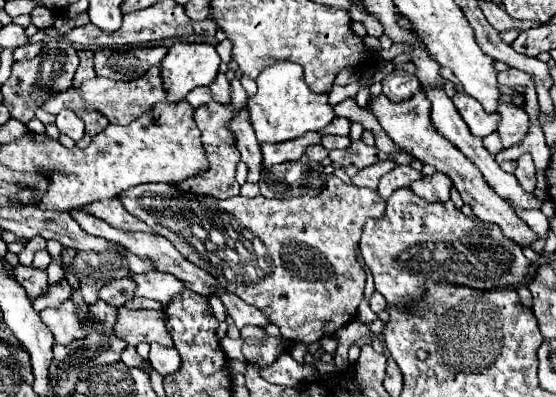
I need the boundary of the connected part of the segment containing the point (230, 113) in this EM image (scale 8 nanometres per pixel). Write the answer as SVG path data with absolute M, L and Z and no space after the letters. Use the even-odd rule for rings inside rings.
M233 78L233 92L231 92L231 106L221 106L217 102L209 102L205 106L199 106L195 110L195 122L203 134L203 144L205 144L205 152L207 152L207 160L209 160L209 170L203 172L201 176L195 176L195 178L189 178L185 182L181 182L179 186L185 190L185 192L195 192L195 194L209 194L209 196L215 196L215 198L231 198L231 196L237 196L239 194L239 184L235 180L235 166L237 162L241 160L239 158L239 152L235 148L235 138L233 134L229 132L227 124L229 120L241 112L247 104L247 92L243 90L241 86L241 80L239 78Z

